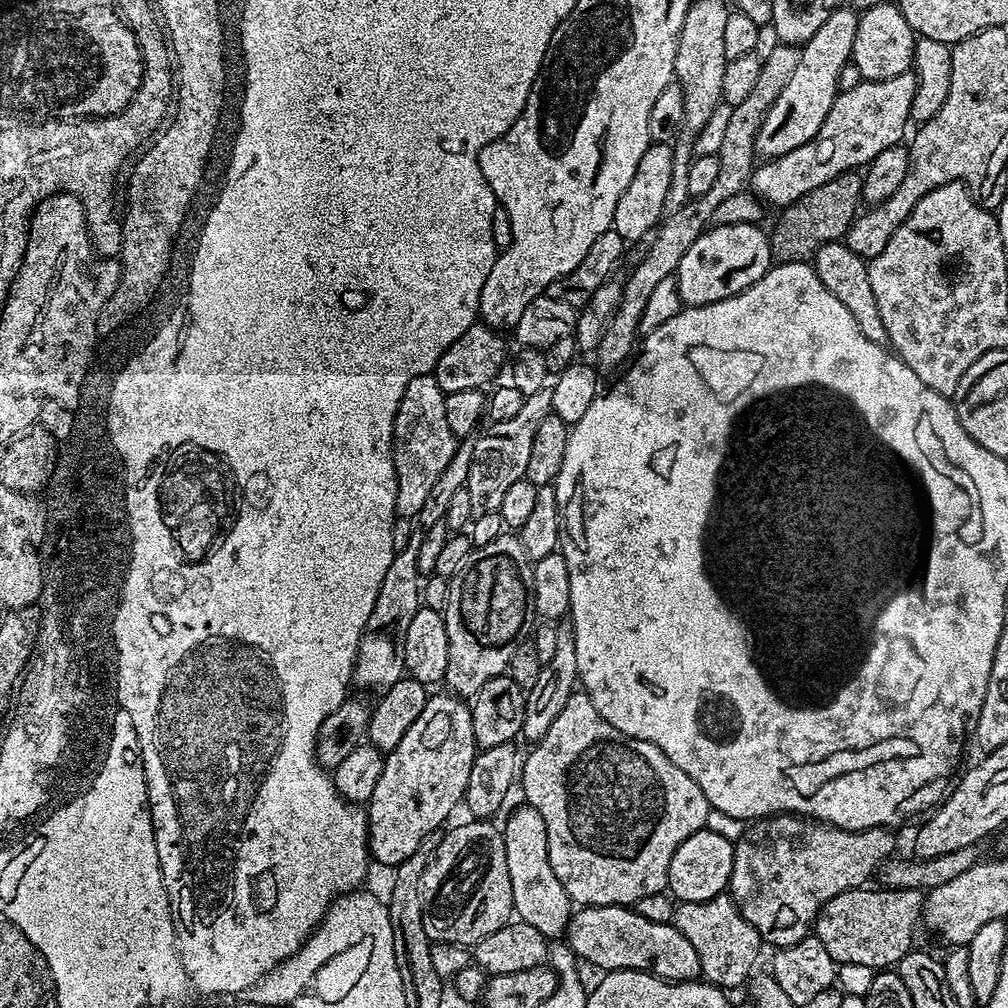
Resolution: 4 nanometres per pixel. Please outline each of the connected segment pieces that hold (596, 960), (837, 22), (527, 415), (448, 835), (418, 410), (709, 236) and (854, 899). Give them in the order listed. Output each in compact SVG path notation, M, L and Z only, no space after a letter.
M622 904L610 906L584 906L573 911L568 921L566 943L574 955L585 965L604 968L605 973L634 970L649 972L659 980L679 982L700 976L700 959L694 946L682 938L673 923L650 922L635 907Z
M851 6L838 7L802 45L794 75L791 76L790 82L786 82L782 94L774 98L774 106L770 106L756 135L756 150L761 157L790 154L790 150L798 150L798 146L810 142L810 138L818 134L822 122L826 122L826 114L830 114L830 106L834 106L838 91L838 74L842 72L842 66L852 59L854 30L858 30L859 21L857 9Z
M544 387L537 394L524 397L518 413L508 420L492 422L478 439L473 441L470 471L465 488L470 494L470 512L473 520L482 518L487 513L500 510L503 495L515 482L525 479L527 463L530 462L530 451L534 444L534 435L552 410L552 391Z
M473 818L458 829L447 829L441 835L440 845L420 879L422 926L432 942L454 942L474 946L513 919L510 870L506 866L506 842L503 831L488 818Z
M432 374L414 378L406 386L402 402L398 406L398 414L394 418L392 431L392 461L396 467L396 481L398 482L398 496L396 498L397 517L419 517L422 502L426 502L430 489L438 478L442 478L442 470L450 466L450 458L454 458L458 439L450 430L446 422L445 394L438 386Z
M734 224L709 226L704 233L682 254L682 262L676 267L675 278L681 305L690 308L707 308L714 302L722 302L739 292L745 292L754 282L761 280L773 267L772 241L760 224Z
M872 887L846 890L830 898L816 917L814 935L825 944L837 965L858 962L858 966L888 970L913 951L916 927L922 924L925 893L919 888Z

